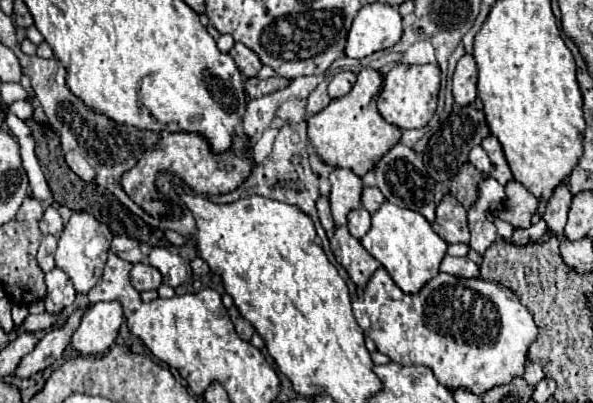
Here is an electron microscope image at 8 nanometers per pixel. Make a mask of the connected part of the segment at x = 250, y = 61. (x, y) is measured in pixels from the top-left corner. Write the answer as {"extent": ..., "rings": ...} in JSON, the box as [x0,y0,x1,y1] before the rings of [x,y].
{"extent":[230,43,262,77],"rings":[[[242,43],[234,45],[234,49],[230,51],[230,57],[234,59],[236,67],[240,69],[240,73],[244,77],[256,77],[258,71],[262,69],[262,61],[258,59],[258,55],[252,49],[248,49],[246,45],[242,45]]]}

